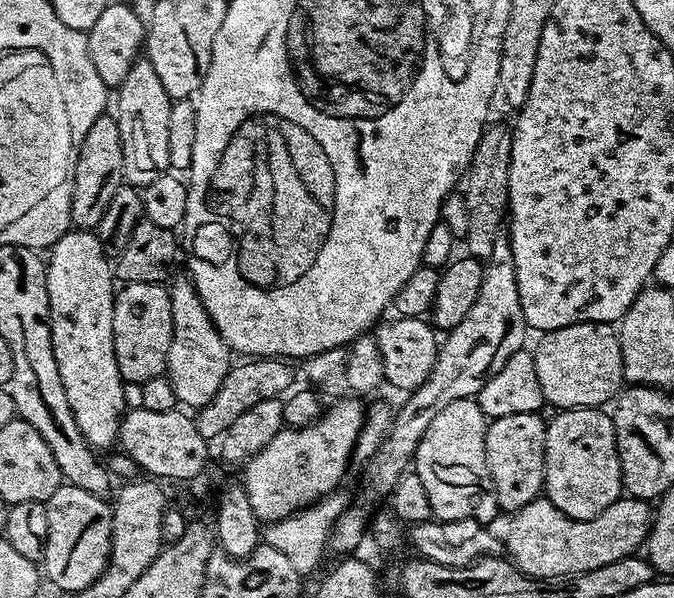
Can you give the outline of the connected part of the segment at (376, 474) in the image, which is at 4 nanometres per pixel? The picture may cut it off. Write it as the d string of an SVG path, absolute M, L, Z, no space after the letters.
M501 230L498 238L494 238L494 246L483 265L482 286L478 290L474 306L470 306L470 314L466 314L466 318L462 318L458 326L450 329L445 340L443 337L436 353L434 370L430 370L430 378L422 382L422 386L418 386L405 399L408 401L398 408L392 428L380 443L380 449L363 465L364 496L368 500L391 494L394 486L409 471L418 442L422 434L426 434L426 426L434 422L434 414L438 414L442 406L450 406L450 402L455 400L479 397L482 386L486 386L489 378L498 374L498 370L506 366L510 357L525 347L526 325L518 298L514 250L507 231Z

